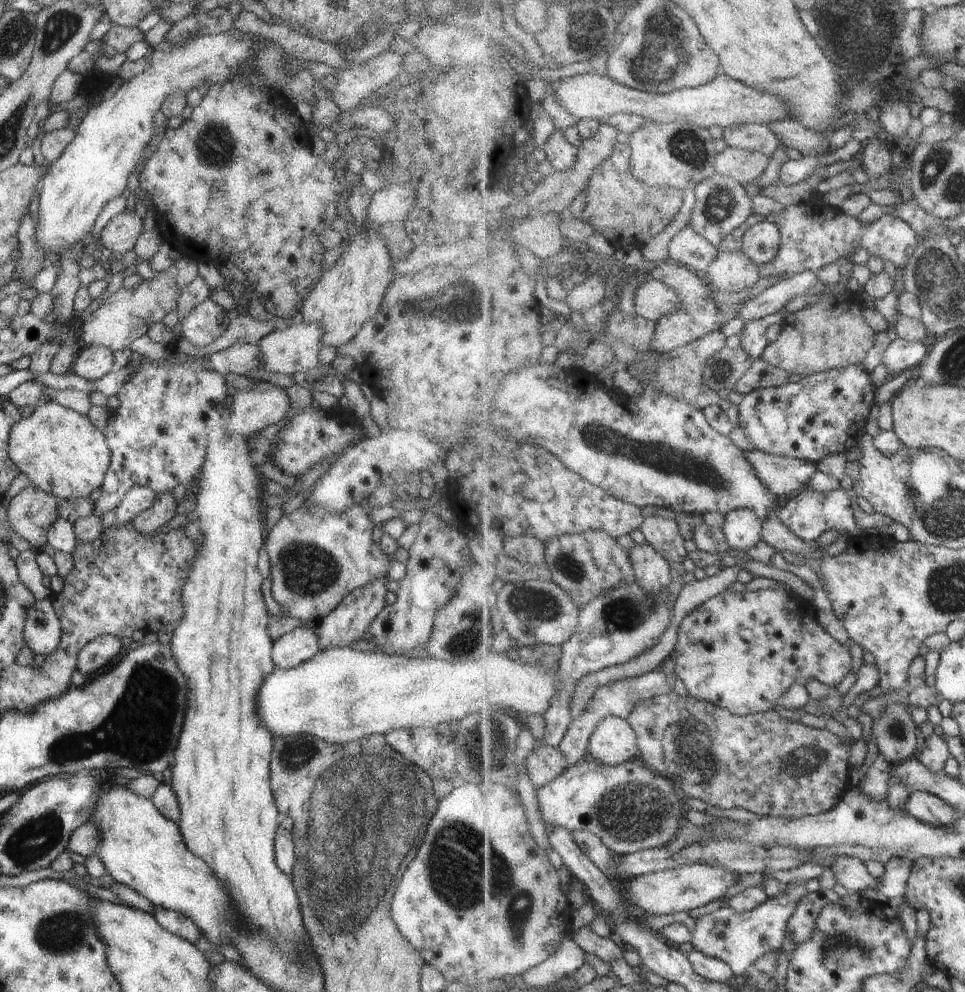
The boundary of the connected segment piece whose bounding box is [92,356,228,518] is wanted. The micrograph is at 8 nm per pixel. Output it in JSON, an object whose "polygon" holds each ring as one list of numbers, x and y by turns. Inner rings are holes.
{"polygon":[[136,356,140,360,139,370,130,376,117,391,119,406,109,413,103,428,110,461,101,486,101,495,94,502,92,514,99,515,115,509,132,486,149,487,154,493,171,493,177,484,193,486,193,476,202,467,206,454,206,434,222,412,228,390,225,378,204,367,205,357,190,357,183,363,167,363,166,360,151,360]]}

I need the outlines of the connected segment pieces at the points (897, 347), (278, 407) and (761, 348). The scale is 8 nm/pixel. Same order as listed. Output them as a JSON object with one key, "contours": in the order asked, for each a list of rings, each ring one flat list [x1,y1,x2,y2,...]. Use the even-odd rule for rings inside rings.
{"contours":[[[893,337,891,344,881,356,880,363,885,366,887,375,895,377,907,370,917,369,929,356,928,341,907,342]],[[277,387,266,392,235,391,229,396,230,418,226,424,229,435,249,437,261,428,270,428,281,421,288,411,287,388]],[[783,308,775,314,765,316,765,318,751,320,751,323,744,326,740,344,753,360,761,359,771,344,767,340,767,334,765,334,767,327,772,324,782,324,783,319,788,315,788,312]]]}

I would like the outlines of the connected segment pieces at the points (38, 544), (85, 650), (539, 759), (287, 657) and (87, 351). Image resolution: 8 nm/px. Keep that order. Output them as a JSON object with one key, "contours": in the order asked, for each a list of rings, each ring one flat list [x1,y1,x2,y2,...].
{"contours":[[[31,484,10,499,7,520,13,532,27,540,31,548,42,550,46,532,58,517,59,499]],[[108,634,96,636,79,649,76,670,84,679,89,678,89,674,106,670,123,652,119,637]],[[536,744,525,762,527,774,537,789,550,784,572,765,559,746]],[[295,627,273,642,271,660,280,669,292,669,319,650,317,635,311,629]],[[95,345,81,346,72,362,71,372,81,379,94,381,109,372,113,364,112,350]]]}

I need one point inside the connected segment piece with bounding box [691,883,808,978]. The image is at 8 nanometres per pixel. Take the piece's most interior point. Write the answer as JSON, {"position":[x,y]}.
{"position":[739,938]}

